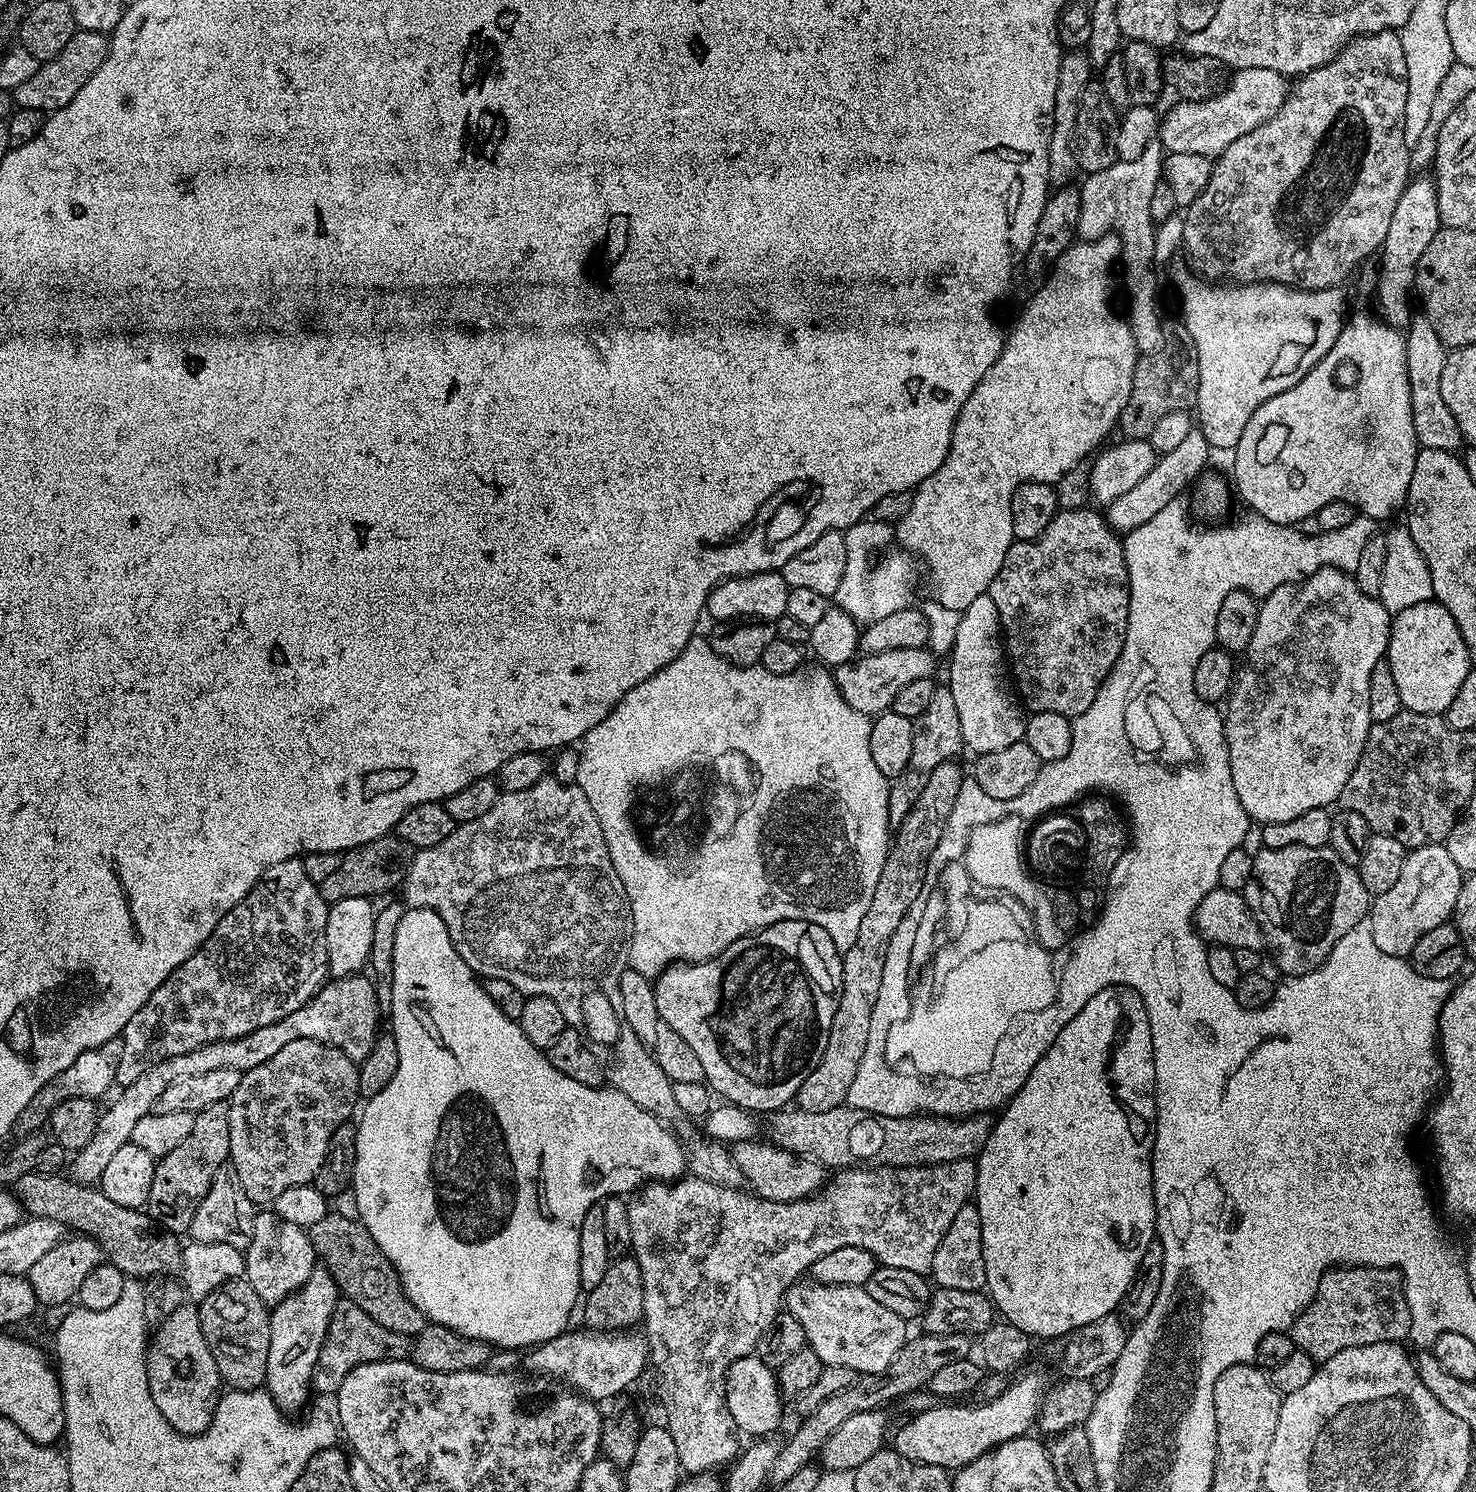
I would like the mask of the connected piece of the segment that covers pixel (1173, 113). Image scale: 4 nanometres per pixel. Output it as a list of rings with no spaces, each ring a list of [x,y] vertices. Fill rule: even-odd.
[[[1241,68],[1229,79],[1228,86],[1208,100],[1181,99],[1158,124],[1158,139],[1165,153],[1221,156],[1238,138],[1250,134],[1254,126],[1262,126],[1283,106],[1290,91],[1289,81],[1282,74],[1265,68]]]

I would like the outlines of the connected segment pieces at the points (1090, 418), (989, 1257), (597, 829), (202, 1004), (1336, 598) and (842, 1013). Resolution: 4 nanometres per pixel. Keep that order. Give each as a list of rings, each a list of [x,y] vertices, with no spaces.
[[[1105,234],[1072,243],[1056,259],[1052,271],[1044,277],[1042,283],[1037,287],[1041,288],[1029,298],[1028,305],[1021,310],[1020,317],[1017,318],[1012,332],[1010,328],[1007,333],[1002,354],[994,362],[994,366],[990,366],[990,370],[982,378],[982,382],[978,382],[978,386],[974,386],[974,394],[970,394],[970,398],[966,398],[966,406],[962,406],[962,410],[958,414],[950,442],[950,450],[946,454],[942,466],[938,466],[938,470],[934,470],[934,474],[930,474],[930,478],[926,478],[914,489],[911,493],[910,510],[906,510],[906,514],[900,519],[899,524],[895,525],[894,536],[898,542],[900,539],[899,547],[915,557],[920,564],[924,563],[924,568],[928,571],[928,580],[932,583],[933,598],[942,607],[949,608],[953,614],[963,612],[966,606],[970,606],[970,602],[974,602],[974,598],[985,595],[990,582],[994,582],[994,574],[998,574],[998,570],[1002,570],[1006,550],[1010,550],[1010,546],[1014,543],[1012,499],[1018,486],[1026,482],[1055,485],[1056,481],[1063,478],[1067,472],[1079,469],[1084,456],[1091,457],[1093,455],[1092,448],[1099,449],[1109,439],[1107,436],[1111,434],[1112,428],[1114,432],[1117,427],[1120,412],[1130,398],[1134,370],[1138,359],[1138,349],[1131,323],[1127,319],[1119,320],[1115,310],[1112,309],[1112,267],[1115,264],[1117,267],[1121,256],[1122,241],[1120,237],[1115,234]]]
[[[1121,984],[1097,987],[1089,995],[1086,1006],[1082,1006],[1082,1010],[1078,1010],[1078,1014],[1070,1018],[1058,1038],[1054,1038],[1054,1046],[1050,1046],[1050,1050],[1046,1050],[1046,1054],[1038,1058],[1038,1066],[1030,1070],[1030,1078],[1026,1078],[1024,1085],[1004,1105],[999,1116],[993,1123],[992,1133],[988,1136],[984,1149],[975,1157],[974,1203],[982,1218],[986,1292],[994,1301],[997,1313],[1007,1323],[1018,1326],[1018,1330],[1026,1335],[1033,1338],[1065,1336],[1078,1326],[1086,1326],[1086,1322],[1113,1315],[1123,1305],[1124,1295],[1130,1290],[1136,1273],[1140,1270],[1146,1250],[1157,1239],[1156,1203],[1152,1189],[1152,1143],[1156,1141],[1156,1075],[1150,1018],[1146,1014],[1144,999],[1133,988]]]
[[[545,778],[534,782],[527,790],[517,792],[501,791],[500,797],[482,814],[482,818],[474,818],[474,822],[457,824],[450,838],[442,838],[438,846],[419,849],[407,861],[402,889],[404,888],[403,903],[408,908],[429,908],[442,918],[446,930],[450,934],[450,942],[454,942],[454,950],[462,954],[462,962],[470,966],[477,977],[493,980],[502,978],[502,982],[510,982],[525,997],[545,996],[554,1002],[558,1002],[558,1010],[562,1010],[562,1018],[566,1018],[569,1028],[575,1028],[577,1032],[583,1032],[588,1043],[598,1049],[598,1055],[603,1061],[604,1079],[613,1088],[617,1088],[630,1102],[638,1102],[642,1110],[654,1114],[658,1119],[671,1122],[672,1119],[681,1115],[678,1110],[678,1102],[674,1102],[673,1082],[666,1078],[662,1066],[658,1066],[655,1056],[636,1037],[634,1030],[630,1030],[630,1022],[626,1022],[626,1014],[622,1014],[622,990],[619,982],[626,967],[626,945],[630,940],[632,930],[632,911],[626,890],[622,886],[622,878],[618,878],[618,870],[614,870],[614,862],[610,862],[610,850],[606,850],[606,838],[602,838],[602,826],[598,823],[598,817],[594,814],[586,794],[575,784],[564,784],[555,778]]]
[[[303,859],[283,860],[260,875],[260,881],[250,894],[234,906],[214,926],[214,934],[126,1022],[122,1039],[122,1058],[118,1061],[116,1084],[123,1086],[138,1082],[150,1066],[158,1066],[166,1058],[198,1050],[219,1040],[233,1040],[262,1026],[270,1026],[286,1014],[294,1014],[316,992],[319,992],[329,975],[326,954],[326,918],[328,901],[322,898],[318,885],[306,878]]]
[[[1320,568],[1310,578],[1301,580],[1298,584],[1287,584],[1286,586],[1278,586],[1278,590],[1274,590],[1268,596],[1260,600],[1260,609],[1258,610],[1258,626],[1254,626],[1254,638],[1250,638],[1246,655],[1243,657],[1242,663],[1236,669],[1236,675],[1232,682],[1232,691],[1226,697],[1226,705],[1228,704],[1228,712],[1223,713],[1224,717],[1224,740],[1228,743],[1228,757],[1230,758],[1230,778],[1234,778],[1234,790],[1238,794],[1238,802],[1242,802],[1242,806],[1246,810],[1249,821],[1255,822],[1257,825],[1263,826],[1270,822],[1290,822],[1290,818],[1298,818],[1298,814],[1306,814],[1306,810],[1314,810],[1315,808],[1328,808],[1335,805],[1342,794],[1342,786],[1346,786],[1346,778],[1350,778],[1350,774],[1354,774],[1354,766],[1358,766],[1358,758],[1362,754],[1362,750],[1366,746],[1366,738],[1368,731],[1372,729],[1373,719],[1370,714],[1370,674],[1374,674],[1374,666],[1378,666],[1380,660],[1385,659],[1388,651],[1388,636],[1392,633],[1392,616],[1384,608],[1383,603],[1375,596],[1367,596],[1358,586],[1355,575],[1343,572],[1337,568]]]
[[[949,762],[938,766],[938,770],[930,774],[926,786],[922,786],[918,798],[914,798],[914,806],[910,806],[906,818],[891,837],[886,866],[882,866],[878,886],[874,886],[874,898],[870,898],[870,906],[866,910],[866,918],[862,918],[858,938],[854,938],[854,946],[850,946],[850,950],[842,953],[844,965],[840,998],[836,1001],[834,1022],[830,1022],[828,1039],[824,1041],[824,1053],[818,1066],[810,1070],[806,1082],[802,1082],[796,1092],[795,1103],[802,1110],[834,1110],[847,1101],[850,1082],[854,1082],[854,1074],[858,1074],[858,1062],[862,1062],[862,1054],[866,1054],[866,1042],[874,1027],[874,1002],[882,998],[880,985],[885,983],[882,966],[890,934],[898,930],[898,922],[906,918],[906,910],[910,910],[914,898],[925,891],[924,880],[928,876],[930,854],[934,854],[934,846],[938,846],[938,838],[942,838],[942,830],[954,806],[954,798],[958,798],[958,790],[966,778],[965,769],[963,772],[958,765]]]

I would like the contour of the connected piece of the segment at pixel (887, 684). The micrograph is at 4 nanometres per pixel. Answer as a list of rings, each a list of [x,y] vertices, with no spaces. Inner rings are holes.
[[[927,647],[910,648],[908,650],[882,650],[882,654],[857,655],[845,664],[837,664],[834,668],[834,679],[842,698],[854,710],[875,718],[881,712],[887,712],[894,702],[894,694],[909,682],[918,682],[918,678],[932,678],[937,674],[936,660]]]

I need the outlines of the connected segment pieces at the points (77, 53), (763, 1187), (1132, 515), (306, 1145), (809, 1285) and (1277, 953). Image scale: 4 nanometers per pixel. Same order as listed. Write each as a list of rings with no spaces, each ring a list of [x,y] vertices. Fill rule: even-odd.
[[[77,30],[66,42],[66,46],[52,60],[41,63],[38,74],[22,82],[22,86],[14,89],[14,104],[16,108],[29,108],[45,114],[57,112],[62,106],[66,106],[90,82],[94,70],[102,66],[102,62],[108,56],[109,37],[102,32],[82,32]]]
[[[754,1138],[741,1140],[731,1145],[730,1151],[736,1165],[744,1171],[744,1184],[760,1199],[770,1202],[794,1202],[812,1196],[824,1187],[826,1170],[822,1165],[790,1154],[771,1142],[757,1142]]]
[[[1194,430],[1186,434],[1186,439],[1175,448],[1173,452],[1163,453],[1157,459],[1154,470],[1142,478],[1142,482],[1136,485],[1122,498],[1114,498],[1114,502],[1106,505],[1106,519],[1108,525],[1118,534],[1127,534],[1138,530],[1138,526],[1143,526],[1158,514],[1158,510],[1163,510],[1170,502],[1174,502],[1181,495],[1180,491],[1184,487],[1195,485],[1196,481],[1205,473],[1208,464],[1208,455],[1213,455],[1213,448],[1206,442],[1206,438],[1199,430]]]
[[[298,1038],[298,1042],[290,1042],[287,1046],[282,1046],[282,1050],[278,1050],[278,1054],[274,1054],[274,1058],[262,1062],[262,1066],[254,1066],[241,1075],[238,1090],[234,1090],[232,1099],[227,1101],[228,1117],[230,1118],[230,1167],[238,1170],[238,1178],[241,1180],[242,1186],[246,1186],[246,1198],[250,1198],[253,1204],[257,1206],[271,1205],[278,1198],[278,1194],[282,1194],[282,1190],[290,1190],[290,1186],[302,1186],[315,1181],[318,1170],[328,1153],[328,1143],[334,1130],[338,1130],[338,1126],[349,1123],[357,1111],[356,1100],[361,1099],[358,1086],[359,1073],[357,1061],[351,1060],[346,1053],[335,1048],[333,1044],[323,1044],[310,1038]]]
[[[811,1278],[801,1279],[788,1287],[784,1293],[783,1307],[798,1322],[804,1331],[807,1347],[818,1354],[820,1361],[826,1366],[846,1366],[858,1374],[874,1376],[887,1372],[890,1362],[902,1350],[909,1339],[909,1325],[894,1310],[886,1310],[886,1306],[878,1306],[875,1298],[870,1298],[867,1287],[842,1286],[841,1284],[817,1284]]]
[[[1286,846],[1282,850],[1261,847],[1259,851],[1252,858],[1252,878],[1255,887],[1260,887],[1260,897],[1254,900],[1254,911],[1267,951],[1272,951],[1272,960],[1281,968],[1284,976],[1301,976],[1313,972],[1326,962],[1338,938],[1342,938],[1346,930],[1354,930],[1354,926],[1358,926],[1358,922],[1369,915],[1370,893],[1359,871],[1353,865],[1342,862],[1342,858],[1338,858],[1330,846]]]

